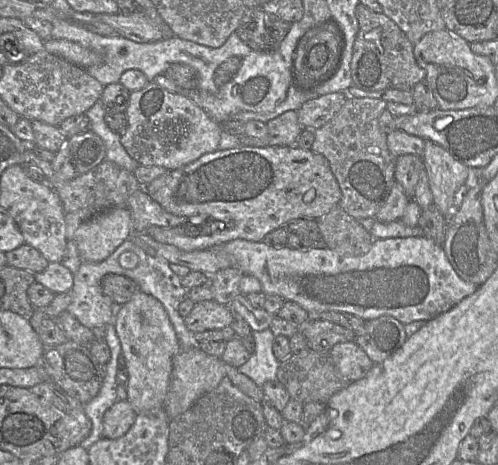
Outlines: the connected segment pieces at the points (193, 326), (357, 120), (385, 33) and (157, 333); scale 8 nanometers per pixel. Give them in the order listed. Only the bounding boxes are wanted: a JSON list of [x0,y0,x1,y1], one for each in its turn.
[[185,299,233,333],[311,98,396,220],[350,2,426,92],[113,291,182,414]]

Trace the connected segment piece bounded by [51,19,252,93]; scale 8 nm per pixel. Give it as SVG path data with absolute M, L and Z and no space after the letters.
M64 19L54 20L52 26L51 39L64 39L76 42L102 54L103 62L101 64L88 67L85 70L103 86L118 83L121 75L125 71L132 69L142 71L149 82L152 82L158 75L163 74L169 65L173 63L183 63L197 71L199 75L197 89L208 93L216 93L219 88L214 82L214 73L217 67L230 57L236 56L243 59L252 51L252 49L239 38L236 32L233 32L221 47L211 48L177 36L164 37L162 40L147 43L138 43L118 35L102 36L72 21Z

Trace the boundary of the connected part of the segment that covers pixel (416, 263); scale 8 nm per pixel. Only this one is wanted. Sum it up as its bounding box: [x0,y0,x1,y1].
[213,236,479,325]

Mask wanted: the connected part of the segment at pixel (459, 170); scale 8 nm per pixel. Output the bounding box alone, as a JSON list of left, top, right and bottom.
[422,140,469,222]

